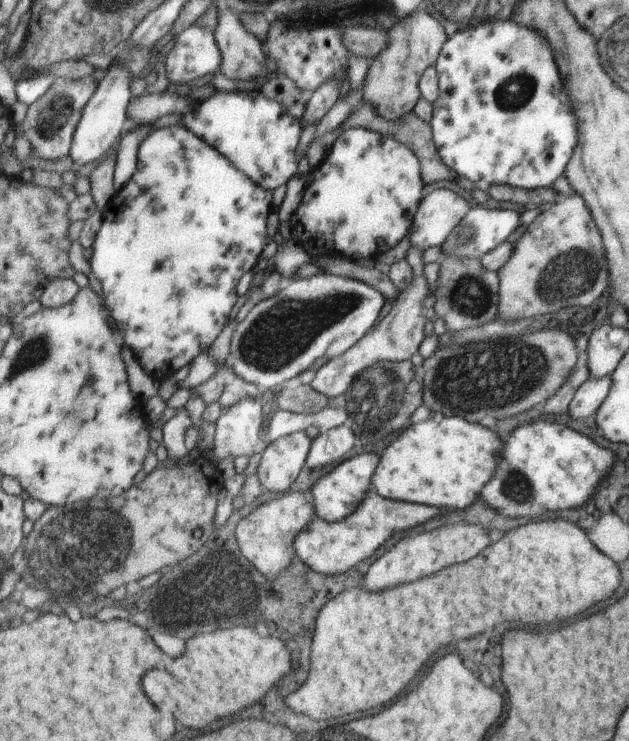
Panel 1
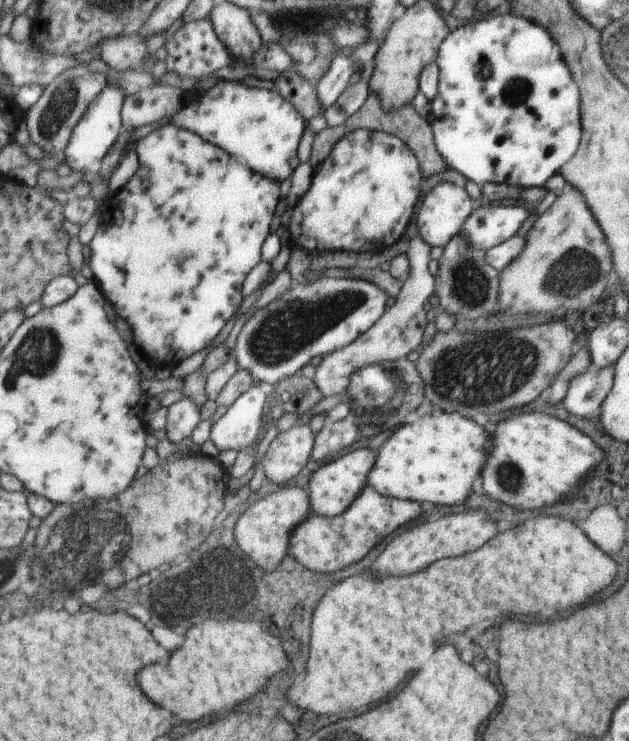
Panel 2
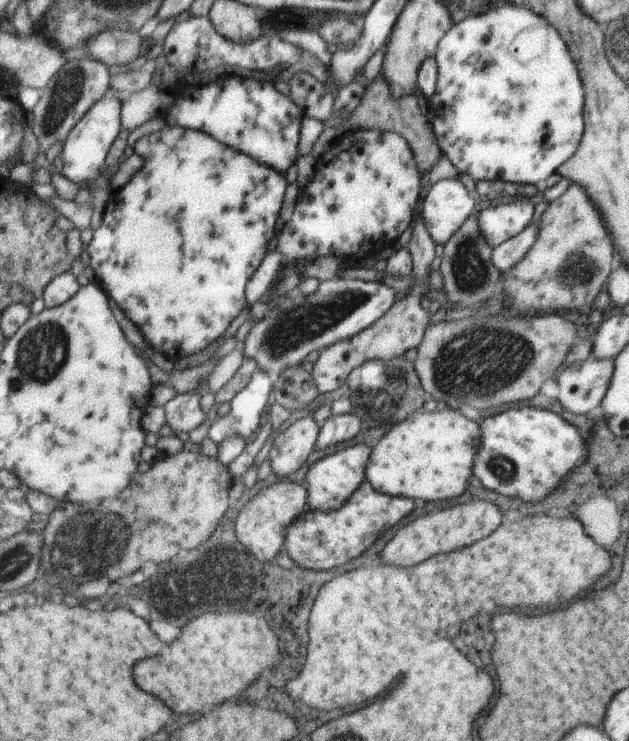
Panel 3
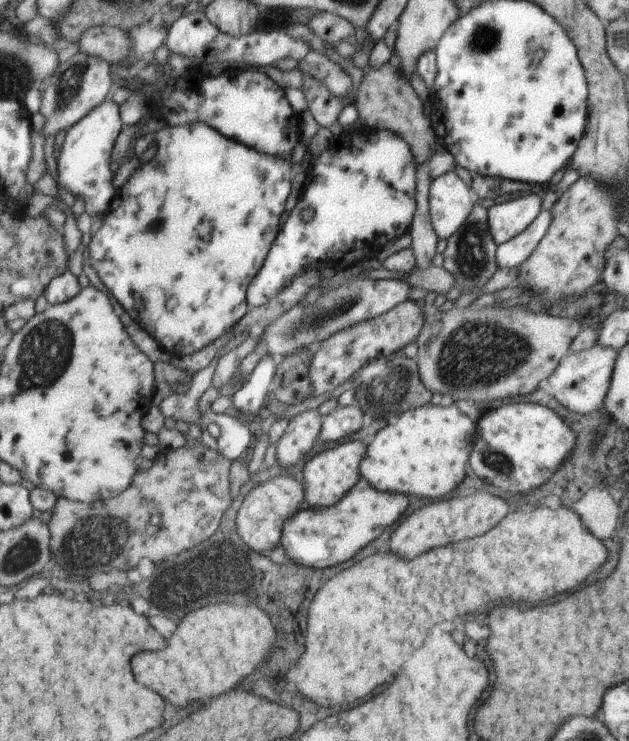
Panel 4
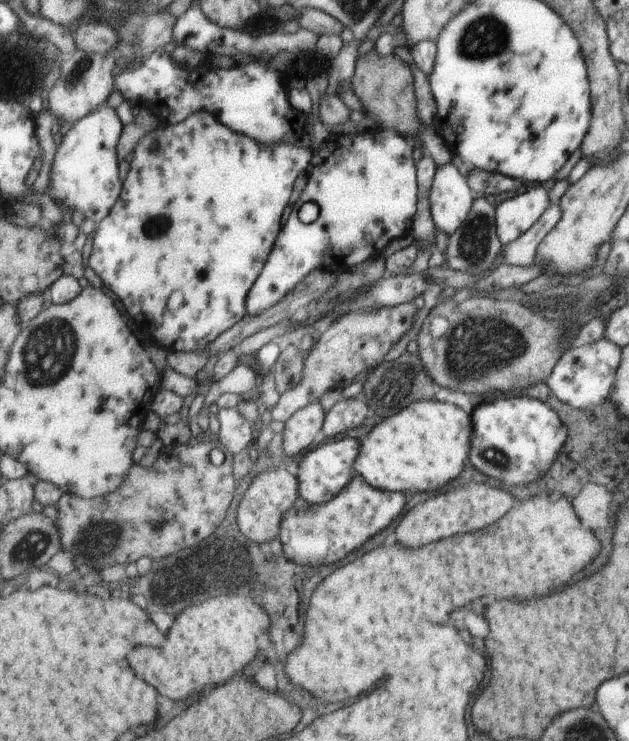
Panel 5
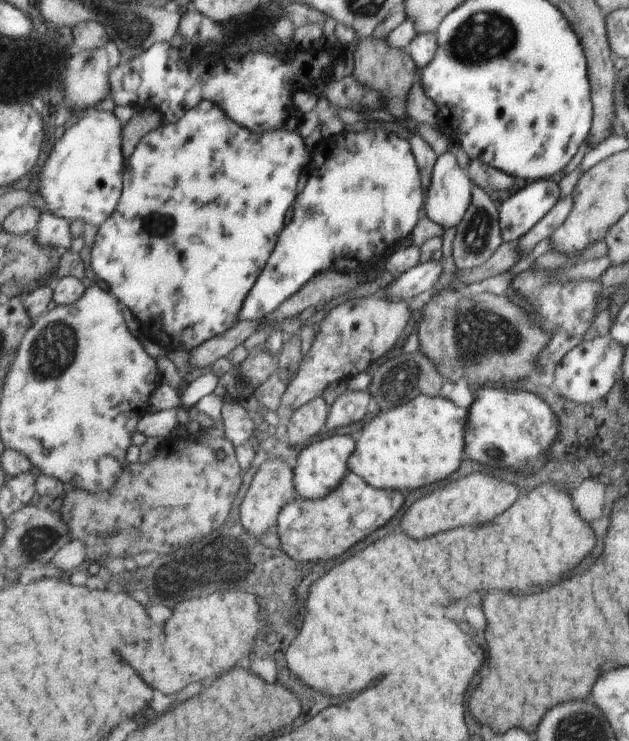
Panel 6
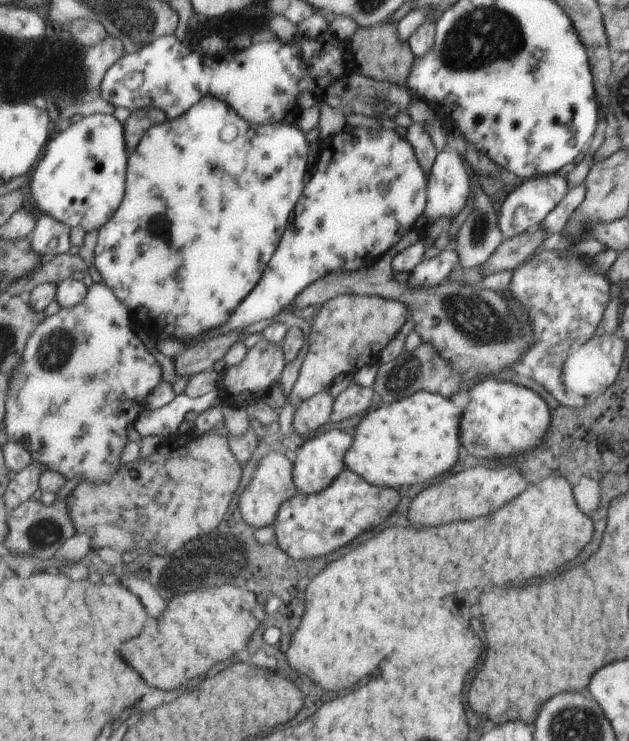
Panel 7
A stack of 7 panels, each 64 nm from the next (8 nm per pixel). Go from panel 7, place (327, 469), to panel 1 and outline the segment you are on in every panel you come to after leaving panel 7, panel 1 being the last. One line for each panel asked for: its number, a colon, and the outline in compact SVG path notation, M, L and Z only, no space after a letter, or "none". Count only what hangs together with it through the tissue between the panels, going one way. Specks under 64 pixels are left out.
1: M359 454L359 456L353 456L351 460L339 464L335 470L331 470L327 476L323 476L319 482L315 482L315 486L311 488L311 496L315 500L319 518L325 522L341 522L341 520L353 516L371 488L371 478L373 478L379 462L381 462L381 458L377 454Z
2: M355 450L355 452L349 452L329 464L321 466L317 472L313 472L307 488L311 492L311 504L313 504L315 514L323 516L323 518L335 518L335 516L341 516L343 512L347 512L347 508L357 500L357 496L367 486L367 476L373 470L375 462L377 462L375 452Z
3: M357 444L357 446L349 446L345 450L339 450L319 462L315 462L307 474L305 474L305 484L307 484L307 500L309 506L313 508L313 512L337 512L339 508L343 508L343 504L351 498L351 494L363 484L365 480L365 472L367 472L367 462L371 458L371 448Z
4: M343 442L331 450L325 450L313 456L303 468L303 484L305 484L305 498L309 508L331 508L343 500L343 496L357 486L361 472L361 460L367 454L367 444L363 442Z
5: M341 438L341 440L331 440L327 444L321 444L321 442L317 442L317 444L319 444L319 448L307 450L299 464L301 496L303 496L305 504L327 504L339 492L343 492L355 476L353 466L361 452L361 442L353 440L353 438Z
6: M319 436L315 438L311 444L307 444L305 448L301 448L301 452L297 454L297 466L295 466L295 484L299 490L299 496L305 500L323 500L325 496L329 496L339 484L341 480L347 476L349 472L349 458L355 452L357 444L355 438L351 436Z

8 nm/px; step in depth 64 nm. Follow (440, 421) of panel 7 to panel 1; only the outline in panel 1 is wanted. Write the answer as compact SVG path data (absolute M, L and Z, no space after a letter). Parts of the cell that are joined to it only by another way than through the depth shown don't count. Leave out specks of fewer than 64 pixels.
M449 416L441 418L441 422L419 422L405 428L383 452L381 462L371 478L371 490L375 490L379 496L387 500L401 500L409 504L425 504L439 510L467 510L471 504L481 502L483 488L493 480L493 474L497 472L495 462L501 462L501 454L505 450L503 440L495 432L491 432L487 426L479 426L465 422L463 418Z

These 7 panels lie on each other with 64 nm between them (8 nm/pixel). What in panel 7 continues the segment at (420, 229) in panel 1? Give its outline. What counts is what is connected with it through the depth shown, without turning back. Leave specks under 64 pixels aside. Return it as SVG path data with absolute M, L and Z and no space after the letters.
M447 148L441 150L427 180L427 220L439 222L439 218L457 216L469 198L467 180L469 176L461 160Z

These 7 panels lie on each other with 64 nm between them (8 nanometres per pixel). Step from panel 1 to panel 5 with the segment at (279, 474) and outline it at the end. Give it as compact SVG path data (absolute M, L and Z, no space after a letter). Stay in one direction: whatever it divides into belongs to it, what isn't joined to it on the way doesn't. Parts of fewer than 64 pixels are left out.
M319 402L307 404L305 408L297 410L285 422L285 428L281 432L283 456L289 458L289 456L305 454L307 450L311 450L323 438L321 436L323 420L325 420L325 412L321 410Z

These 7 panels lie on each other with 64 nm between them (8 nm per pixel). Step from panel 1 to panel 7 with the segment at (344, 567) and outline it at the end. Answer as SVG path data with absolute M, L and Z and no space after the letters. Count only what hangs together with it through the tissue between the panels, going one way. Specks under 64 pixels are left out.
M345 468L325 492L315 496L295 494L291 500L281 504L273 522L277 548L281 548L293 560L325 556L351 542L361 532L381 524L395 510L397 502L399 494L395 490L375 488L359 474Z

